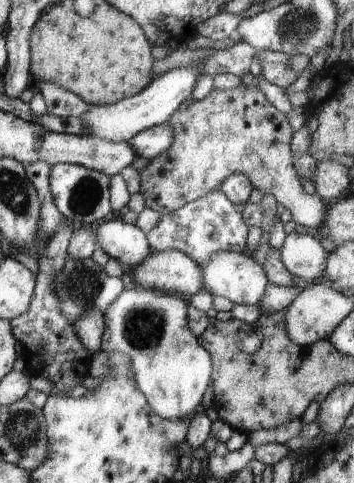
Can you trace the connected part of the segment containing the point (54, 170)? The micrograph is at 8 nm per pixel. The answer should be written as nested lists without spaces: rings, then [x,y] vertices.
[[[58,163],[50,169],[49,187],[56,208],[65,216],[65,220],[75,226],[84,226],[100,222],[110,214],[109,182],[111,177],[102,172],[83,166]]]

